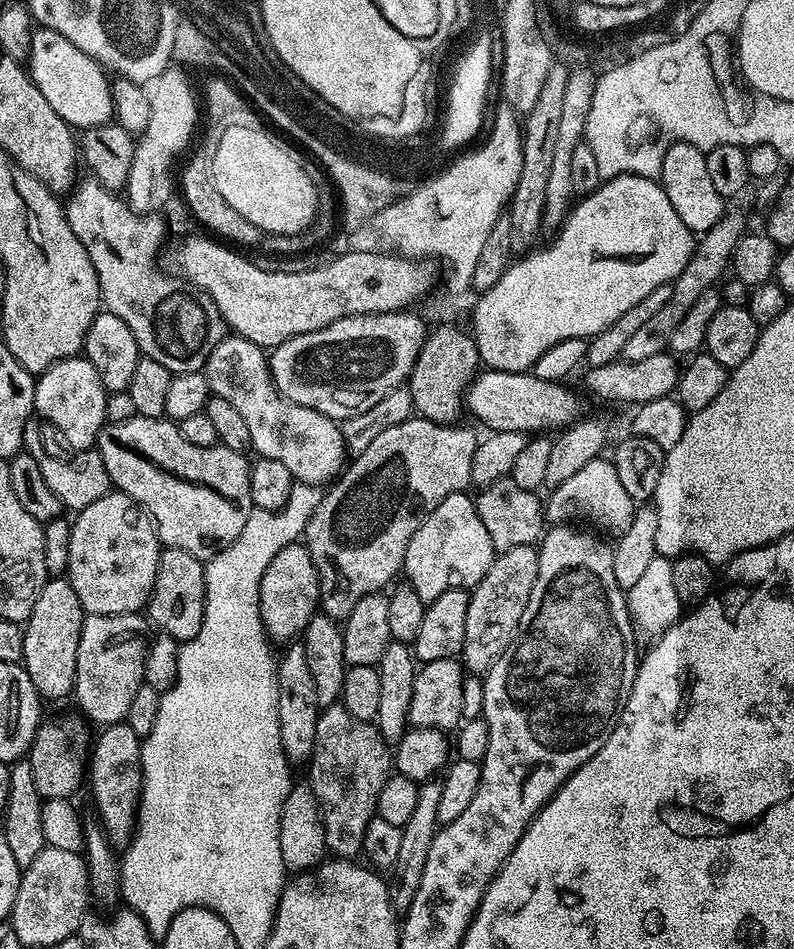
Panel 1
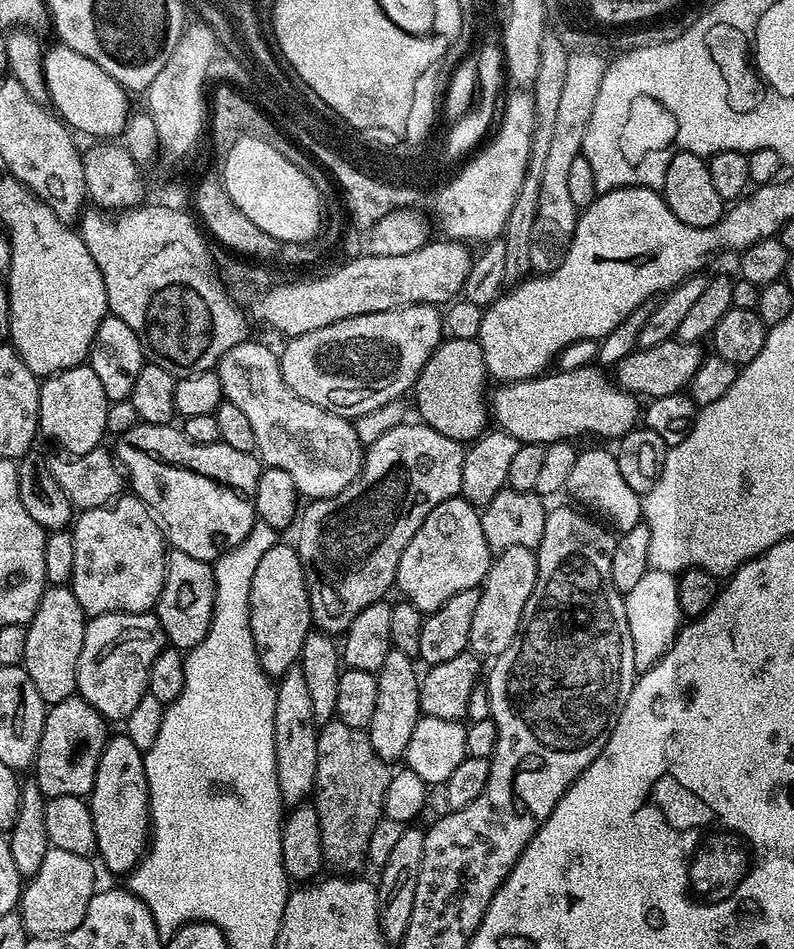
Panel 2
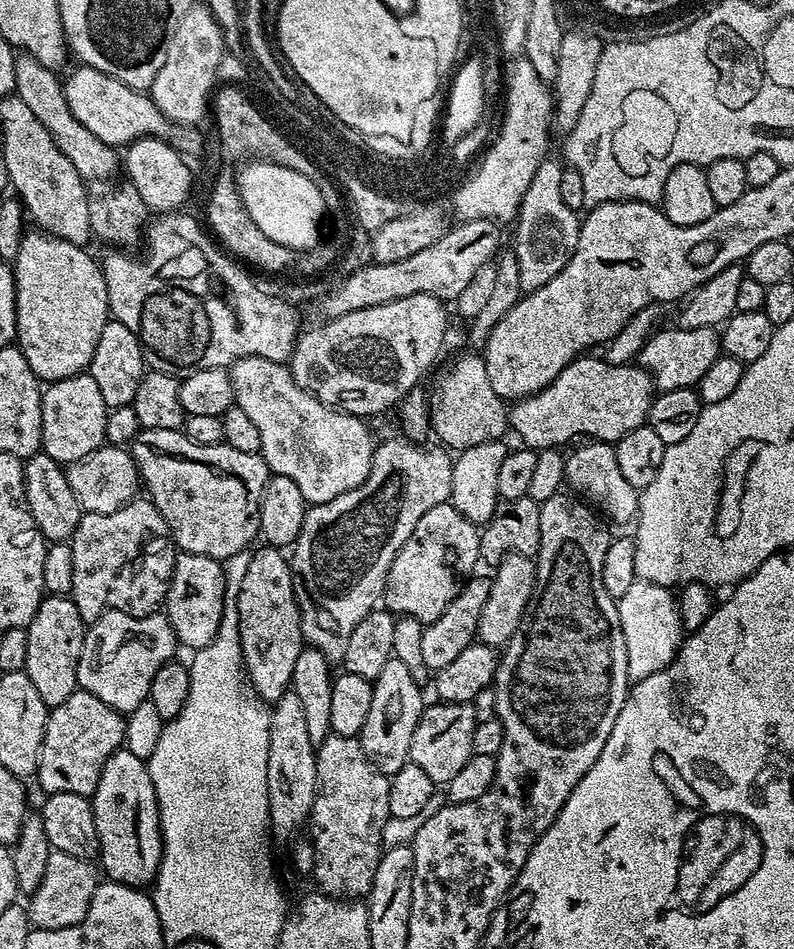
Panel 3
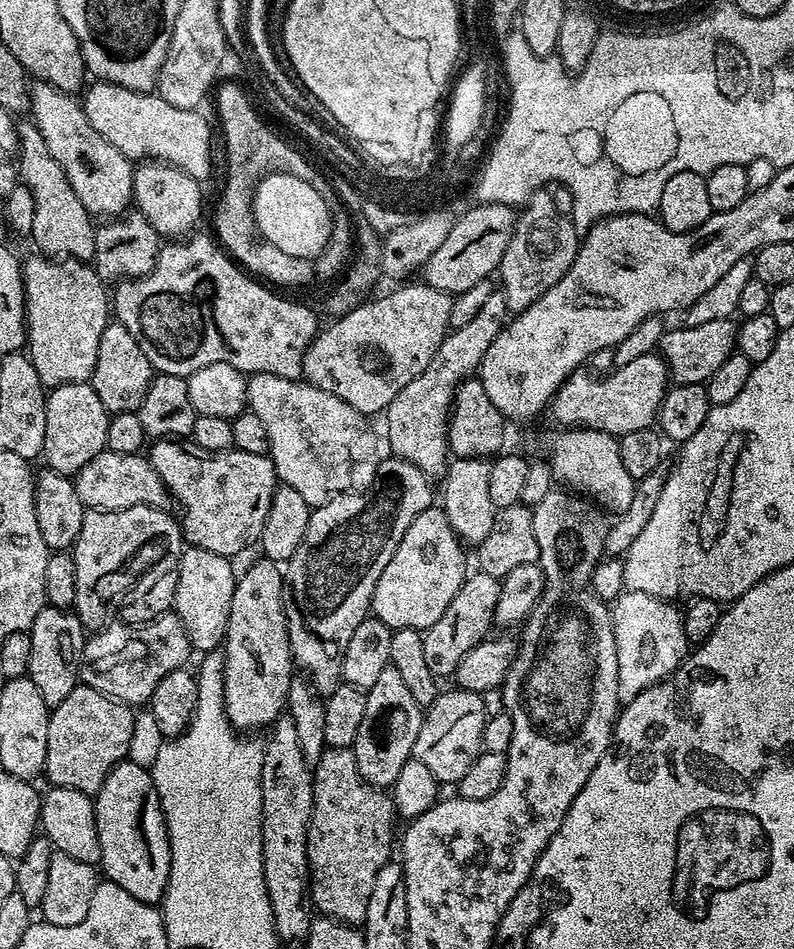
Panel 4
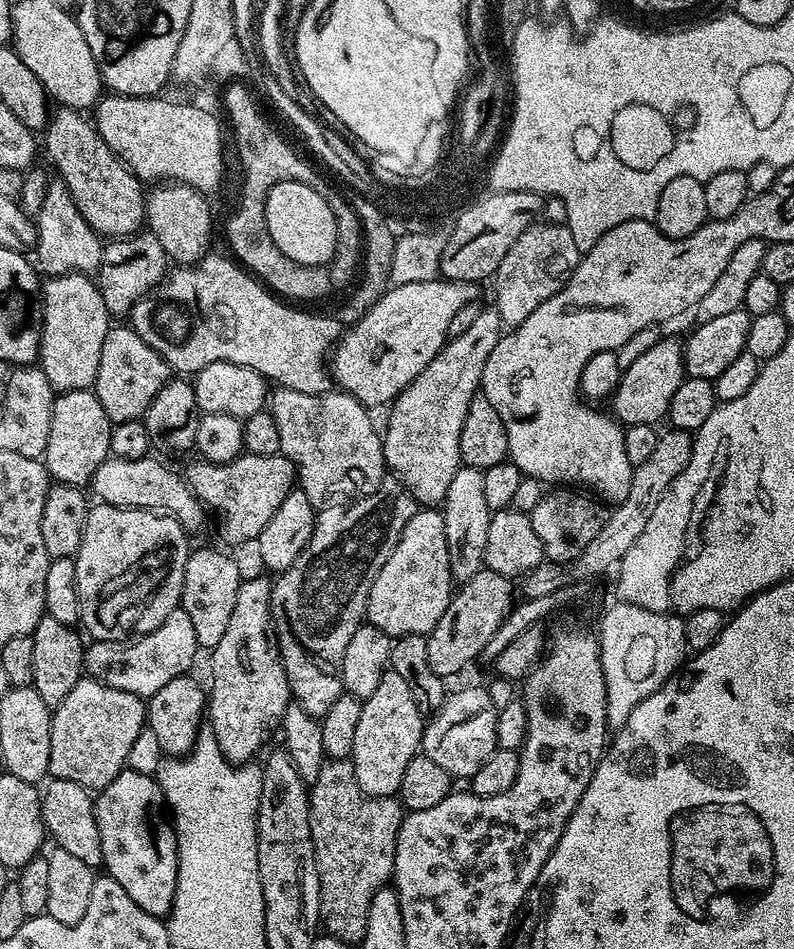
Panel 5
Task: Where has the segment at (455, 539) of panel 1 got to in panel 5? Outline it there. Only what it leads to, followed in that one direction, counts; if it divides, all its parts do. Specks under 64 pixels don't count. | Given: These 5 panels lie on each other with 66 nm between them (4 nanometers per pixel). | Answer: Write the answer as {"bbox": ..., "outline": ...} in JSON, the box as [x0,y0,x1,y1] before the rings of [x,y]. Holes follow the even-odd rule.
{"bbox":[367,506,454,636],"outline":[[[424,506],[416,511],[414,518],[406,522],[406,530],[402,530],[402,538],[398,538],[398,546],[394,546],[394,554],[386,558],[386,566],[378,570],[378,578],[374,578],[374,586],[370,586],[368,595],[367,623],[373,624],[388,636],[422,636],[434,630],[446,614],[446,606],[452,601],[454,573],[450,566],[450,550],[446,546],[446,526],[443,511],[432,506]]]}

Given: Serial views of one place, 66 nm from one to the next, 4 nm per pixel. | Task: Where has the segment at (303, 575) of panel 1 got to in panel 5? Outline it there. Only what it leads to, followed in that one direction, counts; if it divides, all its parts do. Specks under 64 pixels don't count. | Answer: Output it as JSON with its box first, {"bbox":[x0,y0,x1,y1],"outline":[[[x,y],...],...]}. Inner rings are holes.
{"bbox":[206,576,292,764],"outline":[[[256,576],[253,580],[245,579],[241,583],[238,590],[238,598],[234,601],[234,614],[230,614],[230,622],[224,633],[222,633],[222,642],[218,642],[218,646],[210,649],[210,656],[212,656],[212,688],[210,684],[210,691],[206,696],[206,720],[210,725],[212,732],[216,736],[218,746],[222,750],[222,754],[232,764],[247,764],[253,759],[252,756],[268,739],[272,736],[272,731],[275,733],[280,727],[280,719],[284,716],[284,711],[288,708],[292,700],[292,688],[288,685],[286,678],[286,670],[283,662],[280,661],[280,653],[274,643],[273,637],[270,635],[270,617],[272,615],[272,586],[273,581],[267,580],[264,576]]]}

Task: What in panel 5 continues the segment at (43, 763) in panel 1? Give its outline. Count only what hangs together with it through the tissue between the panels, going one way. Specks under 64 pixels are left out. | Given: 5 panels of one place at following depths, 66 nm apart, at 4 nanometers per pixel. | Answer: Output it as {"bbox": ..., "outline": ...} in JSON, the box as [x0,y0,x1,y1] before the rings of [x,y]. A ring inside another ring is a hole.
{"bbox":[48,678,146,794],"outline":[[[82,678],[53,711],[48,776],[53,780],[78,782],[78,786],[99,794],[103,788],[110,786],[110,782],[114,782],[114,778],[118,778],[120,772],[125,771],[130,750],[144,727],[146,727],[146,704],[141,697],[126,690],[114,690],[114,686],[106,686],[101,680]]]}

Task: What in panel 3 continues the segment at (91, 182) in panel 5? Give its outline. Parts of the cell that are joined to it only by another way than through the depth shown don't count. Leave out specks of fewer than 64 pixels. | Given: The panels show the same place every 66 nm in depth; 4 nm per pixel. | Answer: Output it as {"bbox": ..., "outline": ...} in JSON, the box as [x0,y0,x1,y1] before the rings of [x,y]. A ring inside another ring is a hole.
{"bbox":[15,53,122,182],"outline":[[[19,53],[16,58],[15,95],[20,96],[22,102],[26,102],[29,110],[38,117],[38,122],[42,122],[46,130],[50,130],[50,134],[58,142],[58,148],[62,150],[62,154],[66,154],[66,158],[70,158],[70,162],[74,162],[74,170],[78,170],[82,179],[86,182],[108,179],[111,181],[113,179],[111,176],[116,171],[119,173],[122,168],[122,160],[117,149],[111,144],[102,142],[98,134],[90,134],[90,130],[82,126],[82,122],[74,116],[66,102],[61,77],[56,76],[59,75],[53,69],[42,66],[42,62],[38,62],[32,55]]]}

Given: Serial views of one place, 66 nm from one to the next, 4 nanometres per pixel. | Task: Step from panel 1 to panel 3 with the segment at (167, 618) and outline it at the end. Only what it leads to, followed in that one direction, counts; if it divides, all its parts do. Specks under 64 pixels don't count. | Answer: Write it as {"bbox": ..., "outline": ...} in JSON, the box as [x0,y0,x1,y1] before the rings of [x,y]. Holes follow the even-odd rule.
{"bbox":[162,552,224,650],"outline":[[[180,552],[168,587],[168,598],[162,605],[177,641],[189,650],[205,648],[214,642],[224,609],[224,566],[206,554]]]}

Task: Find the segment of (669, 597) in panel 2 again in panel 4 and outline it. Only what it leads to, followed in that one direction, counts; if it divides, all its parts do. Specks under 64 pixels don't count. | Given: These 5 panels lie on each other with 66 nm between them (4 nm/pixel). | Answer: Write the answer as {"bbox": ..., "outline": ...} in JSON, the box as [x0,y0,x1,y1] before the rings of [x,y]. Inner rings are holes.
{"bbox":[610,590,690,702],"outline":[[[625,590],[621,592],[617,600],[611,601],[610,607],[614,642],[618,646],[618,694],[621,701],[627,702],[638,694],[642,694],[642,690],[646,690],[652,684],[668,679],[688,655],[690,645],[684,633],[684,618],[681,609],[675,603],[658,600],[641,592]]]}

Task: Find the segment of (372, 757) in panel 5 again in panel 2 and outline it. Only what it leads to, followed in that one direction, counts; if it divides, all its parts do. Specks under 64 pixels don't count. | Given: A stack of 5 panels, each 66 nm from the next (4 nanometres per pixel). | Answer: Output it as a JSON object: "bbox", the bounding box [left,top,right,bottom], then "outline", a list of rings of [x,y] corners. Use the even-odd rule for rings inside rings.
{"bbox":[366,650,422,762],"outline":[[[393,650],[386,654],[386,662],[382,662],[380,671],[376,673],[378,702],[374,705],[374,718],[370,718],[366,731],[370,738],[370,746],[374,746],[374,754],[378,754],[378,758],[389,762],[399,761],[403,757],[406,746],[410,742],[410,734],[414,734],[414,726],[422,715],[420,710],[421,677],[418,672],[416,676],[416,668],[412,664],[415,664],[413,657]]]}

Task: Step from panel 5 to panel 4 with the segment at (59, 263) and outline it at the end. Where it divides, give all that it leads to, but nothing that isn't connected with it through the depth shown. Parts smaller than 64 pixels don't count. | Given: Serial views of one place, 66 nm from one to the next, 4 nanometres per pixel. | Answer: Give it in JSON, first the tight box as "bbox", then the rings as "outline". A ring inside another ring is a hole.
{"bbox":[18,123,96,261],"outline":[[[21,123],[20,151],[18,153],[18,176],[23,187],[32,191],[36,199],[34,208],[34,226],[30,240],[36,243],[35,251],[48,258],[67,258],[70,260],[91,261],[96,255],[96,230],[94,218],[82,206],[74,186],[70,186],[70,178],[50,154],[50,146],[46,146],[46,138],[37,130],[35,123]]]}

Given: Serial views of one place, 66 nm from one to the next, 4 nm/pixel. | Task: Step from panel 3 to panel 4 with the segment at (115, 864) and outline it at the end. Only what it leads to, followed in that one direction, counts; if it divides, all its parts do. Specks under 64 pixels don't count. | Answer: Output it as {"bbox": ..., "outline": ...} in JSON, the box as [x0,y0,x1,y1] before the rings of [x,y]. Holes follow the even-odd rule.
{"bbox":[94,760,172,905],"outline":[[[121,760],[112,767],[106,782],[102,782],[94,803],[100,839],[99,867],[102,872],[104,868],[103,875],[122,886],[126,894],[134,894],[138,902],[159,905],[170,878],[172,851],[151,771],[138,766],[133,760]]]}

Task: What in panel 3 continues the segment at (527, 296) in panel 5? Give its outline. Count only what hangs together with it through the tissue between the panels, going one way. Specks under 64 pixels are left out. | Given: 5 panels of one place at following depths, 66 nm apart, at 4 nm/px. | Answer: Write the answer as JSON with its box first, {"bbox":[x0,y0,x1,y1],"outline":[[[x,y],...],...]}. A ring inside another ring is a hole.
{"bbox":[514,158,581,294],"outline":[[[546,158],[540,164],[530,186],[520,203],[516,227],[514,251],[518,258],[518,278],[520,287],[531,294],[546,286],[566,267],[580,237],[581,217],[562,198],[562,174],[565,165],[559,159]]]}

